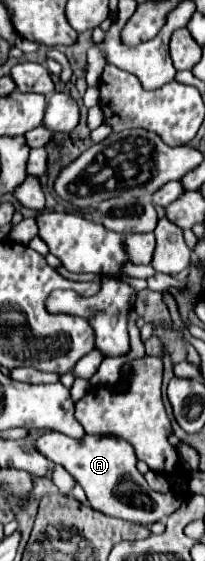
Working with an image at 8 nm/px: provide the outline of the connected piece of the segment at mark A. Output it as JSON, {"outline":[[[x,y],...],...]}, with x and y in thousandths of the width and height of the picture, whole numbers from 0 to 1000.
{"outline":[[[220,768],[171,786],[171,797],[239,822],[298,825],[385,857],[434,900],[532,922],[707,932],[727,939],[756,929],[805,929],[844,911],[863,911],[893,893],[893,886],[873,886],[854,875],[776,879],[717,865],[707,850],[659,832],[668,815],[649,807],[649,797],[629,797],[629,790],[600,783],[415,775],[395,786],[366,786],[307,772]]]}

